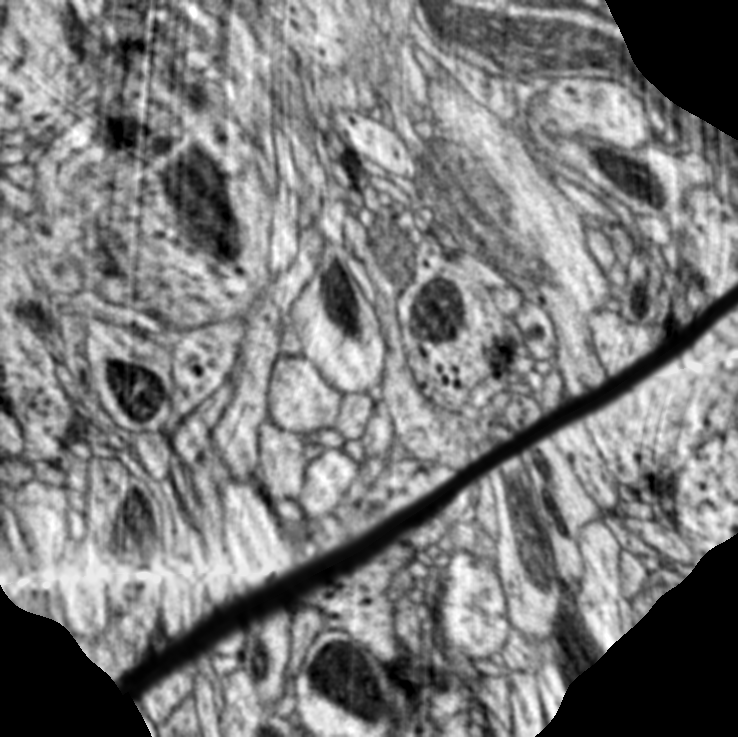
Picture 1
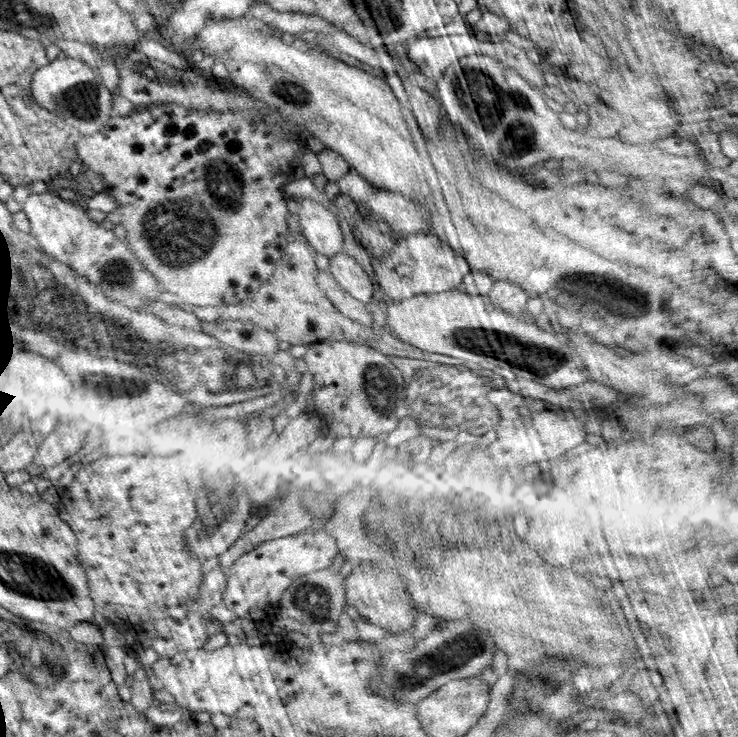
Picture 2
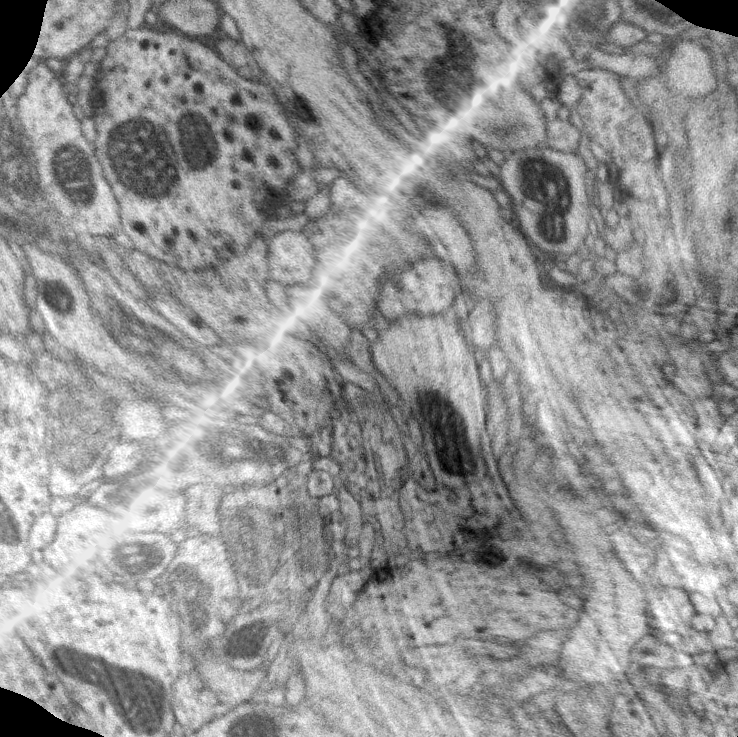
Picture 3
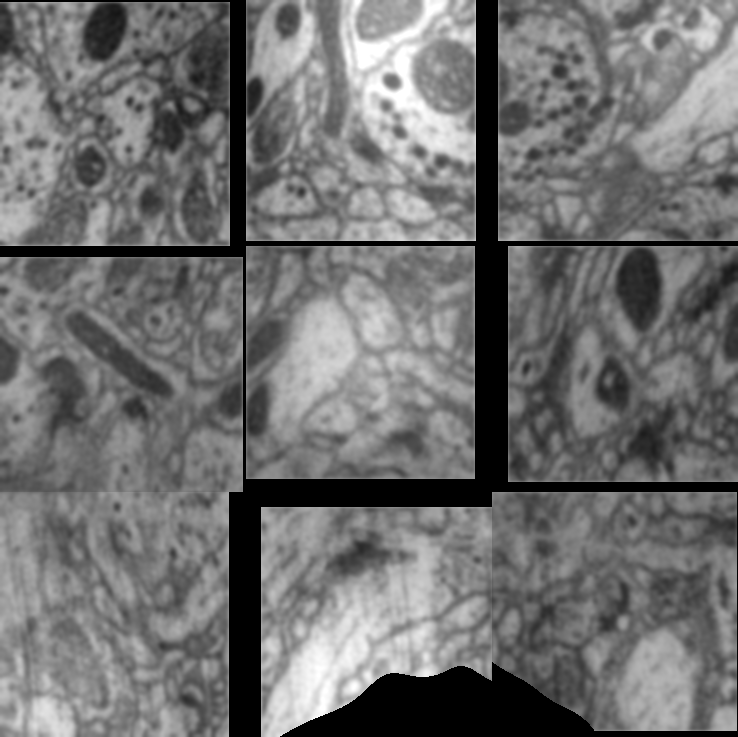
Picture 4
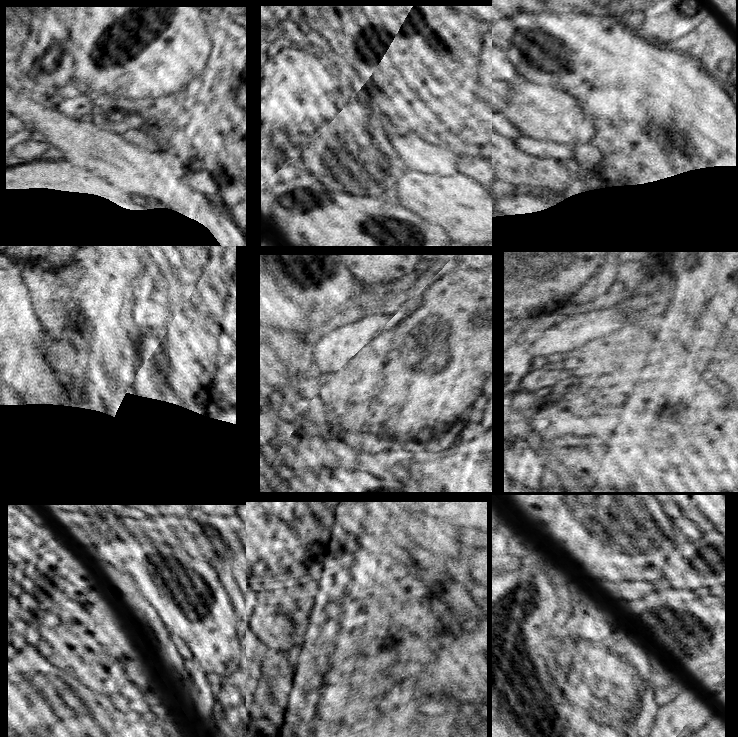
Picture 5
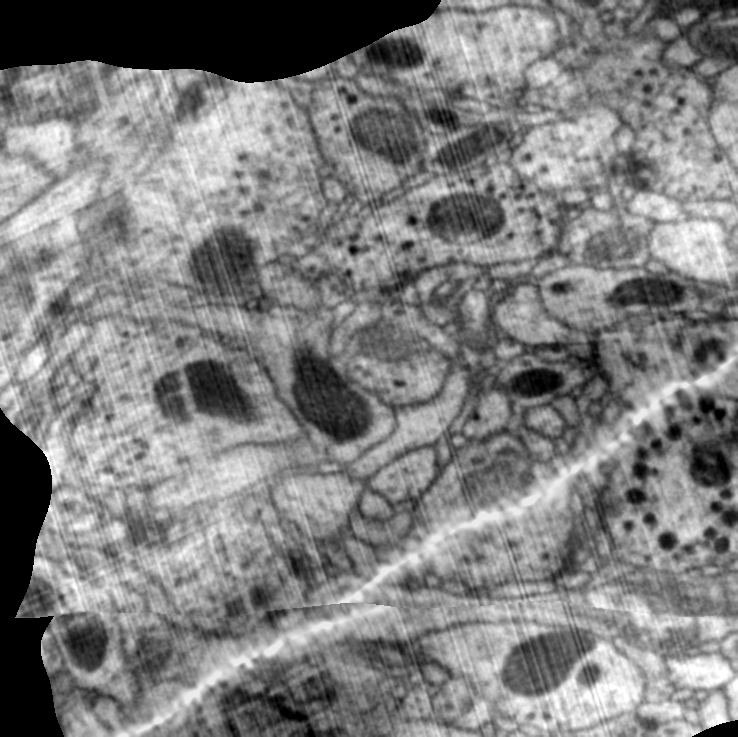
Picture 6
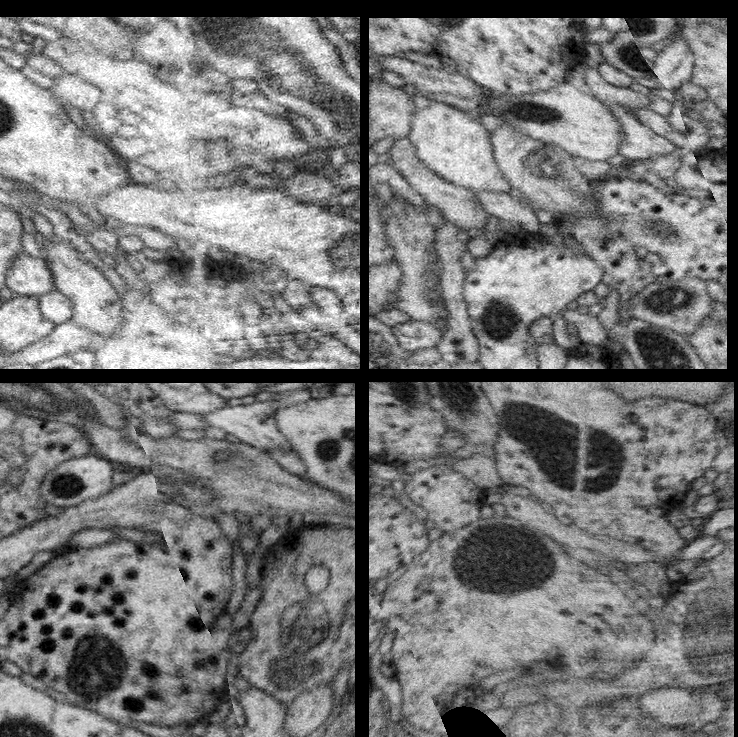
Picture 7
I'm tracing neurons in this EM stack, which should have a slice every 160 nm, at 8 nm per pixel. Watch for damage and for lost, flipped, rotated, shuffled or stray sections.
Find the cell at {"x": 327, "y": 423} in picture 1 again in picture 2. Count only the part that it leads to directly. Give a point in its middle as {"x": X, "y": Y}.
{"x": 421, "y": 265}

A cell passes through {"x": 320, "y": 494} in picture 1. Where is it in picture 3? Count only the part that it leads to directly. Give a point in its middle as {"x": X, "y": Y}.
{"x": 290, "y": 255}

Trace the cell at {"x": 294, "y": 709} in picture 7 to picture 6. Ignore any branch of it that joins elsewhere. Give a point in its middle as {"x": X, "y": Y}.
{"x": 491, "y": 413}

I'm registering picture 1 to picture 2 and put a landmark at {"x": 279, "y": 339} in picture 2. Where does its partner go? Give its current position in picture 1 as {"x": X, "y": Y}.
{"x": 453, "y": 422}

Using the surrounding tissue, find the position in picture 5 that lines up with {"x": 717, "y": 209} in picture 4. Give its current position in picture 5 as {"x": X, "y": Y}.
{"x": 218, "y": 82}

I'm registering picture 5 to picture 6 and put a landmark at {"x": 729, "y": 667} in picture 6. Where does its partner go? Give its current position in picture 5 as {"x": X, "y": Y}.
{"x": 505, "y": 59}

